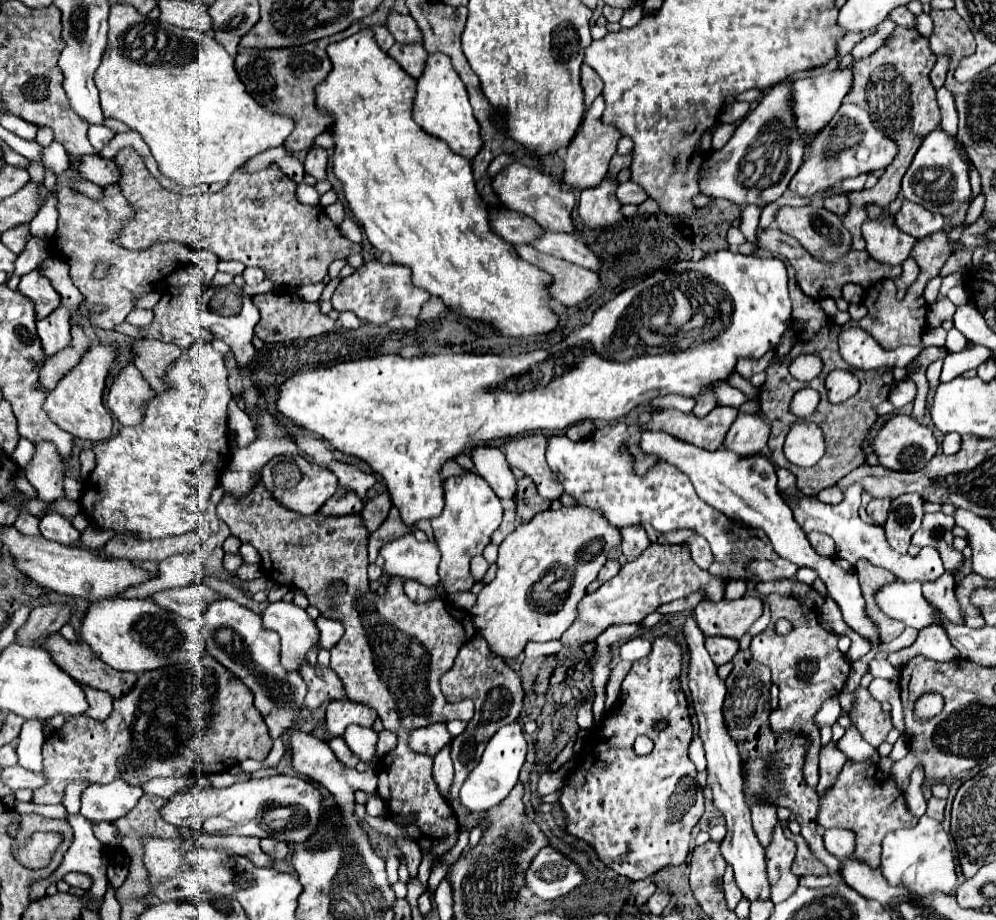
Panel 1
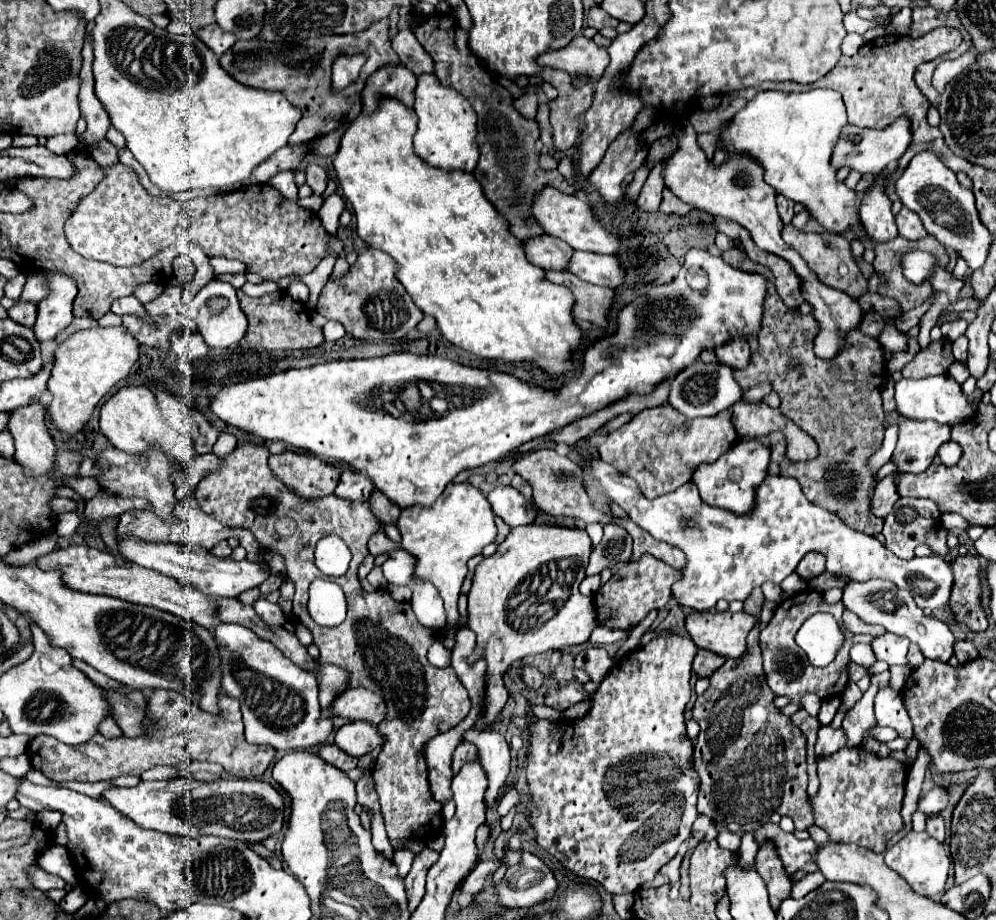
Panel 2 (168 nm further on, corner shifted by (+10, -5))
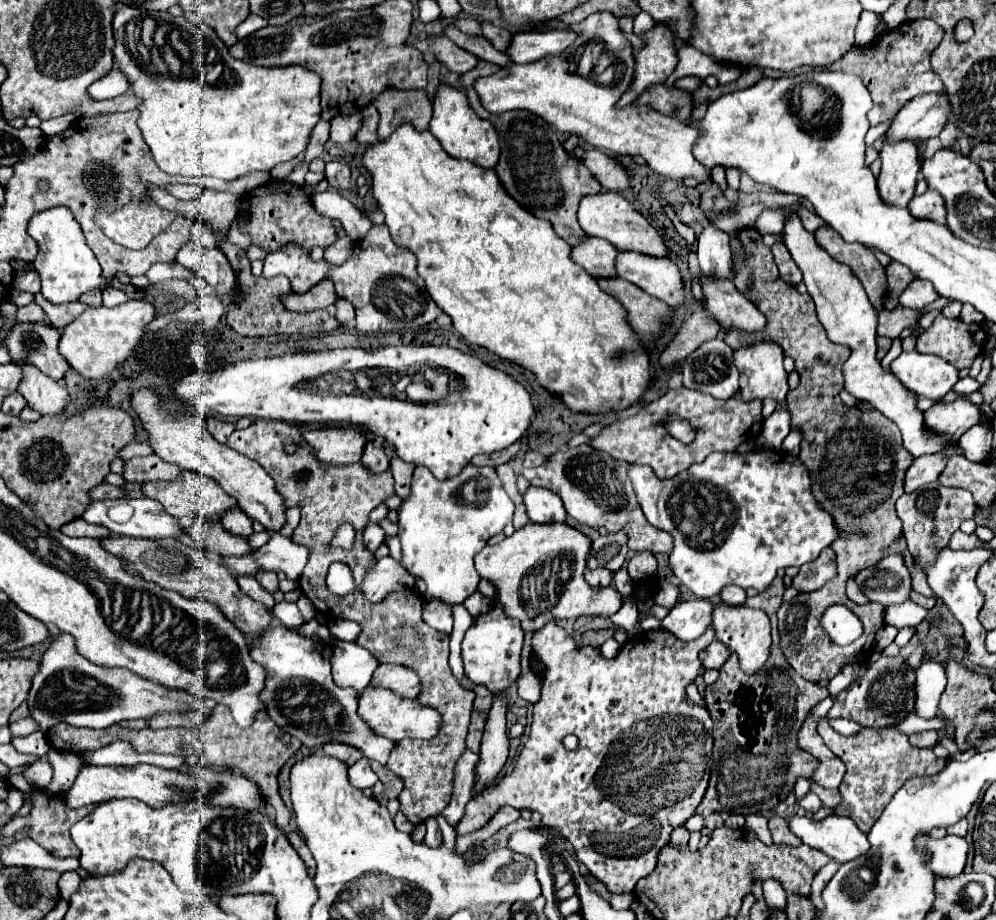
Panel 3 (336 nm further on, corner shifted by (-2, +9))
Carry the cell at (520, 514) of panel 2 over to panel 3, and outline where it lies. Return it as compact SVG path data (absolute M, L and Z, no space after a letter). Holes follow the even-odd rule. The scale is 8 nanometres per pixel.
M528 487L524 493L524 507L532 523L552 523L566 519L560 497L544 487Z

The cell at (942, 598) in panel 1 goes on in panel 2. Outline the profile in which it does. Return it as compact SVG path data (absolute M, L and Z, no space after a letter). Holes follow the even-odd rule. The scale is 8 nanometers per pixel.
M967 638L956 641L954 644L954 650L954 655L962 664L979 657L978 650L976 649L973 641Z

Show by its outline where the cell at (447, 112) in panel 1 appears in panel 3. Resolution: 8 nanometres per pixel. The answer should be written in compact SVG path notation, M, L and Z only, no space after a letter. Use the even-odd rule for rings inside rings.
M440 83L434 93L434 113L430 119L430 131L440 141L444 151L456 159L468 159L474 165L480 165L486 169L488 167L492 169L498 161L500 145L498 145L498 135L494 127L486 119L480 119L476 115L476 111L470 107L466 95L460 89L448 83Z

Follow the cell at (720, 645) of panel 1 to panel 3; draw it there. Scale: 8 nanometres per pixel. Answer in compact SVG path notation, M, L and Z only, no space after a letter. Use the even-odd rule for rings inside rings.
M712 641L712 643L700 653L700 661L702 661L704 669L720 669L720 667L726 663L728 655L730 655L730 649L728 649L724 643Z

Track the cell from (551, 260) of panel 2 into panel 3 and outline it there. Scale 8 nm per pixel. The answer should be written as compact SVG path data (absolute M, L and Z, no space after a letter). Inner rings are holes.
M586 237L578 245L572 247L570 259L586 269L592 277L614 277L614 259L616 259L616 249L608 241L600 237Z

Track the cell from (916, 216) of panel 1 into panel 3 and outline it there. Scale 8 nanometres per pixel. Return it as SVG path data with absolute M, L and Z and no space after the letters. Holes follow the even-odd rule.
M926 191L920 197L914 197L908 203L908 209L912 217L916 219L926 219L934 223L944 223L946 221L946 209L944 209L944 199L936 191Z

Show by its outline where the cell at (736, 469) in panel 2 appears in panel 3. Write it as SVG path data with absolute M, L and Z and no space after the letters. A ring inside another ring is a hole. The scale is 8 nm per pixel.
M774 411L762 425L762 433L756 439L756 451L778 451L784 437L790 433L788 411Z

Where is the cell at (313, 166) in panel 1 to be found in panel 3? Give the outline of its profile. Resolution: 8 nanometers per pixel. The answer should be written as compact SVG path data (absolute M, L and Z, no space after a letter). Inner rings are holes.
M328 161L326 163L326 181L334 189L350 189L350 167L346 161Z

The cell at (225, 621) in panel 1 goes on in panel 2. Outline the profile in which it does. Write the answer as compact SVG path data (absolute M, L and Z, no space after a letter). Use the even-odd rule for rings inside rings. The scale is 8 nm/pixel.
M220 623L214 629L214 637L222 657L222 687L228 697L240 701L248 743L292 751L310 749L328 741L334 723L330 717L322 717L318 683L310 671L296 667L280 649L246 627Z

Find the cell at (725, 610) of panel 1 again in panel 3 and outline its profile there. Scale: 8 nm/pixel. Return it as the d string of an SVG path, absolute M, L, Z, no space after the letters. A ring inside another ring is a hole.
M716 605L712 611L712 627L716 631L716 639L728 645L740 657L740 665L746 673L756 673L764 667L770 649L770 621L768 615L760 609L752 609L748 605Z

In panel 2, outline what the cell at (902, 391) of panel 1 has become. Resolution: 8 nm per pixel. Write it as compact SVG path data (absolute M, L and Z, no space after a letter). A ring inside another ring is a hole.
M936 375L936 377L922 377L922 379L902 377L900 381L896 381L896 407L908 419L920 419L920 421L932 419L948 425L962 423L964 419L970 419L974 415L974 405L950 375L948 377Z

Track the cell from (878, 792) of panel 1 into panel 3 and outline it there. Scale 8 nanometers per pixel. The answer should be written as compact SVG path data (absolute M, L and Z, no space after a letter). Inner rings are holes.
M822 719L818 723L818 735L824 739L826 747L836 757L840 757L842 763L846 765L846 775L838 787L842 801L834 807L834 813L850 817L858 825L858 829L862 829L864 833L870 833L870 829L872 829L874 821L880 817L884 805L888 805L888 801L892 801L896 789L900 789L900 785L904 785L904 781L912 779L912 777L936 775L946 767L946 761L936 757L932 753L932 749L912 747L908 743L908 737L898 733L892 727L886 727L886 729L864 727L858 735L844 737L830 727L828 719Z

